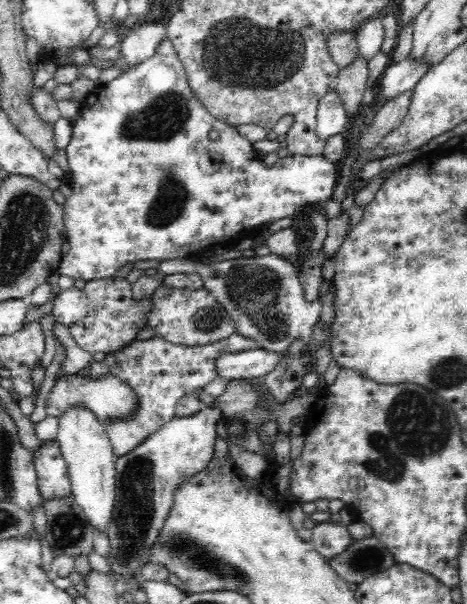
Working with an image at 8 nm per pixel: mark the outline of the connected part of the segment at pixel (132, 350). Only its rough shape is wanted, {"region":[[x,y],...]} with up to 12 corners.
{"region":[[234,334],[205,346],[156,335],[97,357],[89,373],[127,381],[140,411],[106,423],[115,458],[175,419],[226,352],[260,349]]}

